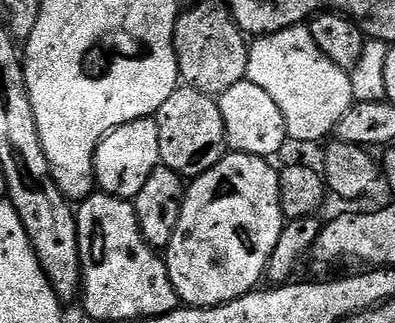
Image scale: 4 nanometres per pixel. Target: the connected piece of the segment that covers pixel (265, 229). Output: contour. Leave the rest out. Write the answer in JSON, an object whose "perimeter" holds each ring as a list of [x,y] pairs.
{"perimeter":[[[235,152],[225,153],[224,159],[214,168],[207,170],[205,174],[200,174],[197,178],[191,179],[190,185],[184,191],[184,203],[182,204],[182,216],[178,216],[178,228],[174,228],[174,236],[166,248],[166,261],[168,263],[168,275],[172,281],[172,286],[176,290],[181,303],[185,306],[218,306],[224,302],[238,300],[248,293],[255,291],[261,285],[265,277],[265,270],[271,253],[274,252],[278,238],[282,235],[286,223],[284,213],[280,207],[280,170],[272,167],[273,163],[266,158],[250,156],[249,154],[237,154]]]}

